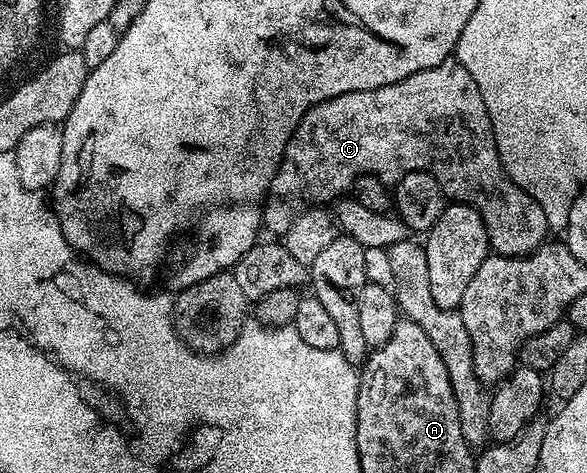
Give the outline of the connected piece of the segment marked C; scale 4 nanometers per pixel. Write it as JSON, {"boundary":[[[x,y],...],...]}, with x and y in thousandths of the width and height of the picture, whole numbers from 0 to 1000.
{"boundary":[[[773,121],[758,127],[756,133],[743,142],[717,146],[710,154],[704,154],[704,163],[690,163],[670,180],[656,180],[646,188],[629,188],[627,192],[595,192],[586,201],[555,209],[537,226],[528,226],[520,239],[520,247],[513,247],[503,279],[496,283],[496,294],[489,300],[489,313],[482,326],[482,338],[475,342],[475,353],[468,359],[468,372],[455,402],[455,419],[448,423],[448,480],[453,486],[487,493],[492,476],[499,476],[499,467],[506,467],[506,459],[513,459],[513,450],[526,444],[526,433],[557,433],[562,421],[572,419],[571,423],[576,423],[579,416],[589,414],[603,397],[605,383],[618,370],[641,370],[651,387],[671,391],[678,387],[683,374],[690,374],[690,366],[704,366],[705,362],[731,364],[751,391],[755,410],[761,414],[763,423],[790,429],[816,444],[823,461],[823,474],[830,478],[830,510],[835,529],[842,537],[899,539],[901,533],[915,529],[934,503],[935,482],[928,459],[928,442],[922,442],[922,433],[894,400],[884,397],[864,372],[850,338],[848,317],[843,311],[842,273],[836,271],[833,233],[826,226],[826,214],[821,211],[813,173],[807,171],[799,150],[792,146],[792,137],[782,133],[782,127]]]}

